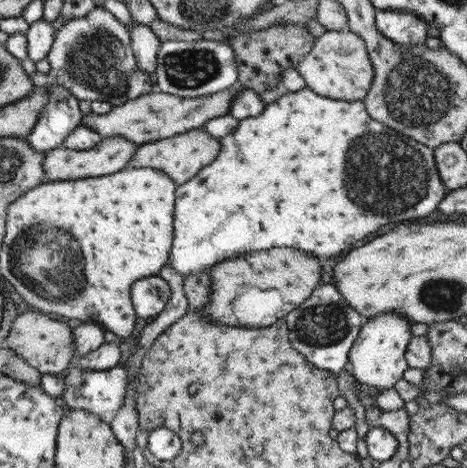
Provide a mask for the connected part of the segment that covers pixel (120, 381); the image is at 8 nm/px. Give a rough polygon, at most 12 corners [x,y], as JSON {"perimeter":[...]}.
{"perimeter":[[69,366],[60,397],[105,422],[125,397],[123,367]]}

